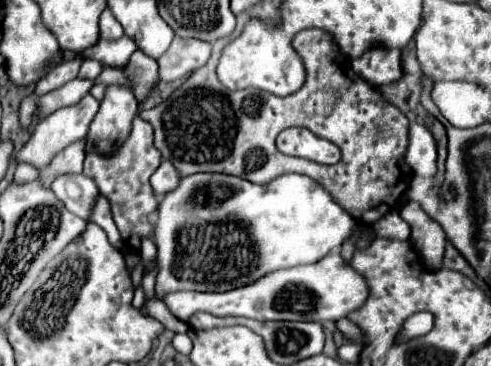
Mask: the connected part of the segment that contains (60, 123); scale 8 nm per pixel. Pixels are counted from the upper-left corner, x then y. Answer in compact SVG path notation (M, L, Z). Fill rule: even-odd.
M85 95L79 103L75 105L69 105L69 107L63 107L63 109L57 109L55 113L51 113L47 119L43 119L31 139L27 141L27 145L17 153L17 161L27 161L27 163L33 163L35 167L45 167L49 165L49 161L61 151L65 149L69 143L77 141L77 139L83 139L87 135L87 129L89 129L89 123L93 121L95 113L99 111L100 102L93 97L93 95Z

